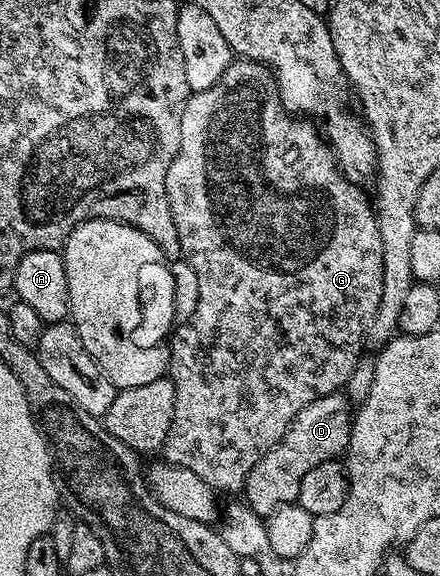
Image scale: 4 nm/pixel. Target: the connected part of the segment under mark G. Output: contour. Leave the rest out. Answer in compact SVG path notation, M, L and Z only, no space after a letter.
M242 58L232 59L225 74L209 90L192 92L181 114L181 146L169 166L165 190L177 222L177 234L186 260L197 270L197 286L201 289L197 310L179 329L169 336L169 379L175 387L173 422L161 449L166 463L191 470L220 493L242 493L247 486L249 470L281 442L289 426L309 402L325 398L340 391L346 385L349 374L357 366L365 352L367 327L377 314L377 302L381 302L381 230L377 226L375 210L369 196L358 184L351 183L339 170L331 145L321 135L320 129L310 119L296 118L284 108L279 88L271 69L263 64Z

